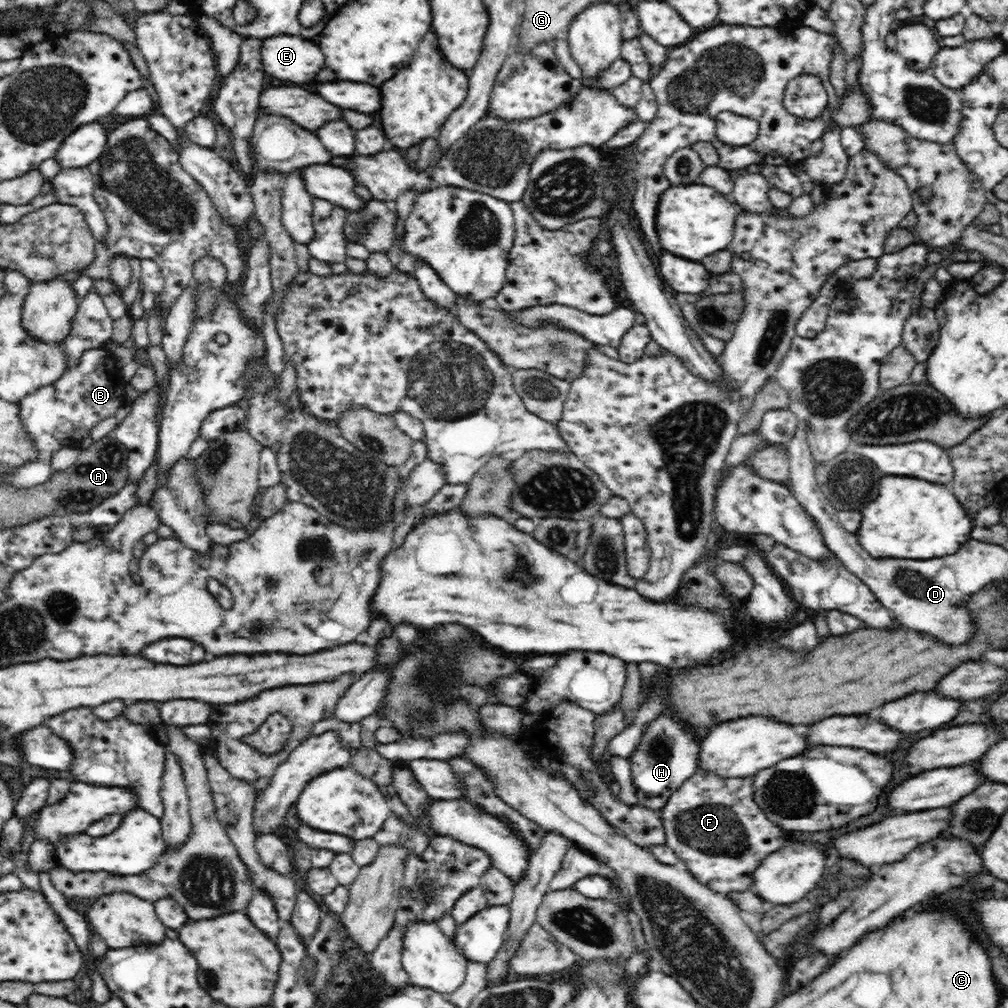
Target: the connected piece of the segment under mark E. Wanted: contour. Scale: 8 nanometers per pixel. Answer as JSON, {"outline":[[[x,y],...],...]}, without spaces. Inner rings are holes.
{"outline":[[[272,36],[262,42],[261,52],[264,72],[293,84],[308,84],[326,68],[320,48],[300,36]]]}

